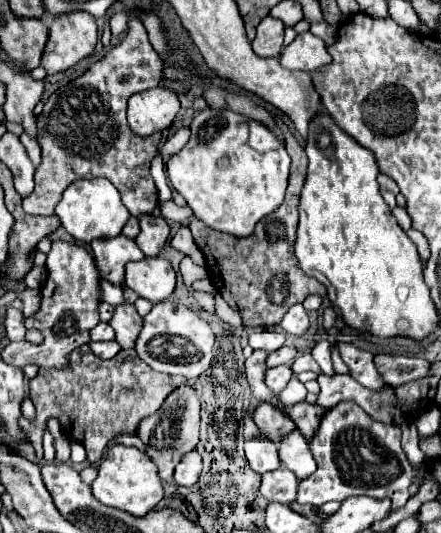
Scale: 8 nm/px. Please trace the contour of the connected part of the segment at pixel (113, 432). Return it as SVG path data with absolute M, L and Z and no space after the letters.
M88 345L84 347L78 347L70 353L68 357L68 365L62 367L62 369L38 369L38 375L34 379L30 379L30 399L36 407L36 417L32 423L20 423L20 427L24 427L22 431L26 433L26 437L30 439L30 443L34 445L34 425L42 425L42 421L46 423L46 419L50 417L56 417L62 425L62 431L68 439L72 441L78 441L84 445L86 449L86 455L88 455L88 461L90 463L98 463L104 455L104 449L108 447L108 443L118 437L118 435L136 435L138 433L138 425L144 417L150 417L154 415L162 401L178 387L178 385L184 385L184 379L178 377L178 375L164 375L164 373L158 373L154 369L150 369L146 365L146 395L144 395L144 377L138 379L138 373L142 373L142 361L138 359L136 351L134 349L126 349L126 351L120 351L116 357L104 361L100 357L96 357Z

